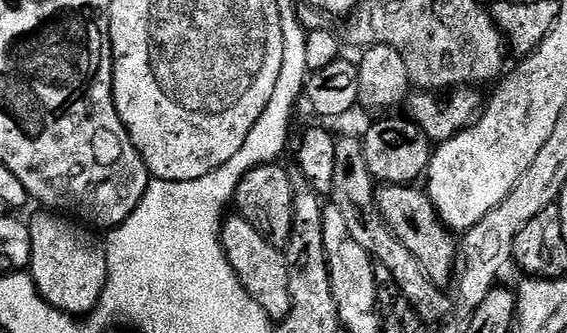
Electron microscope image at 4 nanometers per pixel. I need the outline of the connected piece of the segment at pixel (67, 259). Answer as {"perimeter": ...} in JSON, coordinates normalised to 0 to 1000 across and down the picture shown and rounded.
{"perimeter":[[[71,637],[53,655],[56,736],[53,820],[67,877],[99,931],[129,949],[153,949],[176,910],[190,850],[190,754],[160,688],[106,637]]]}

